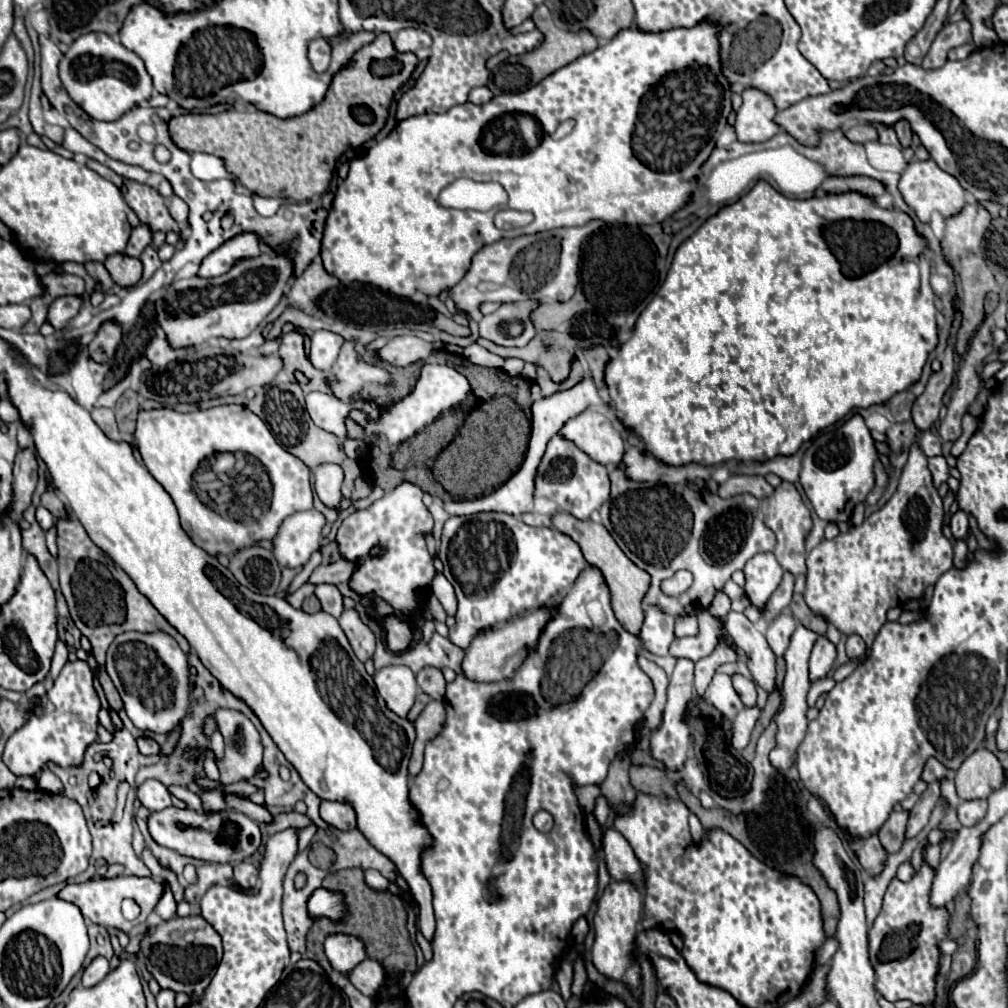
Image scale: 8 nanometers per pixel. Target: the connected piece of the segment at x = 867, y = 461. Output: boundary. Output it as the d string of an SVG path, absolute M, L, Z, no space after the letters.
M854 415L842 427L834 431L818 433L802 459L800 485L808 495L816 515L824 521L848 521L854 507L866 501L866 495L874 487L874 463L878 461L876 443L862 419Z

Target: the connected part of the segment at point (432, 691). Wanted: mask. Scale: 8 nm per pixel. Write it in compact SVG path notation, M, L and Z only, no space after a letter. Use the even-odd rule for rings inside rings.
M424 667L420 673L418 673L418 687L428 693L432 699L444 699L444 689L446 689L446 681L444 681L444 675L440 669L436 667Z

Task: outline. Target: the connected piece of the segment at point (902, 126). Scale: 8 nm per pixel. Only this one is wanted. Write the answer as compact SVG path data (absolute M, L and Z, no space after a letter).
M904 121L896 123L894 131L896 131L898 141L900 141L900 145L902 145L902 147L910 147L910 145L912 145L912 131L910 131L908 123L904 123Z

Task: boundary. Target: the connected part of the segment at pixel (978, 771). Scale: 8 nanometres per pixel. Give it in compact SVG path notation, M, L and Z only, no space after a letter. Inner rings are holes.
M984 747L976 749L956 771L956 791L964 801L986 799L1004 783L1004 769L996 755Z

